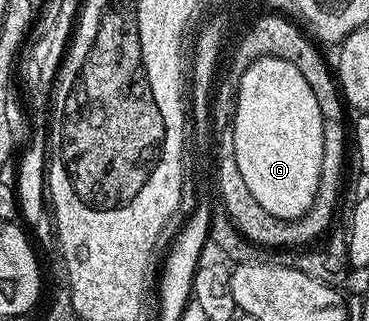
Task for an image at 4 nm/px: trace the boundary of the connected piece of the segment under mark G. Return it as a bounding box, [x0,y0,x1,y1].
[231,57,326,220]

